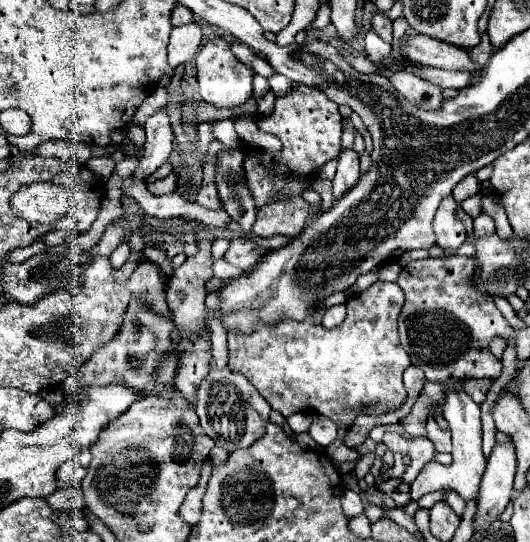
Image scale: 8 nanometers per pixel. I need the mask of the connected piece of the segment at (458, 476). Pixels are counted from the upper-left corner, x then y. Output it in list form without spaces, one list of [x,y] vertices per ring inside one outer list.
[[[446,380],[442,384],[444,388],[444,418],[452,430],[452,438],[456,438],[452,456],[454,462],[450,466],[442,466],[440,462],[430,462],[422,472],[416,476],[416,480],[410,484],[410,498],[418,500],[428,492],[450,488],[458,492],[464,500],[476,500],[480,490],[480,480],[486,468],[486,458],[482,454],[482,424],[480,424],[480,406],[462,390],[460,380]]]

